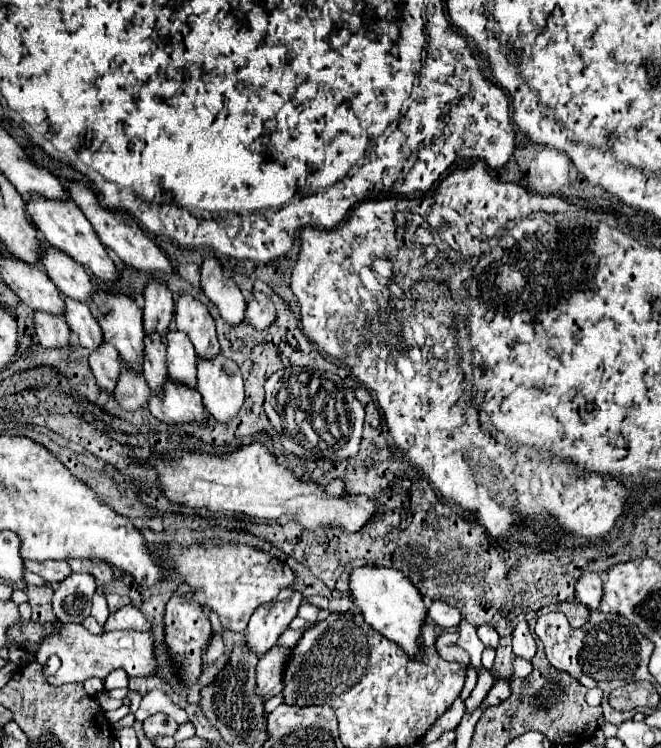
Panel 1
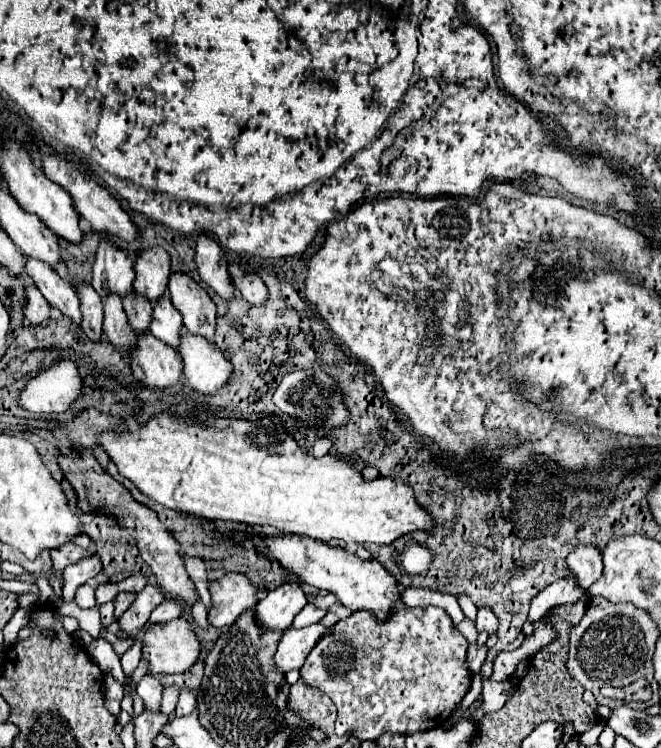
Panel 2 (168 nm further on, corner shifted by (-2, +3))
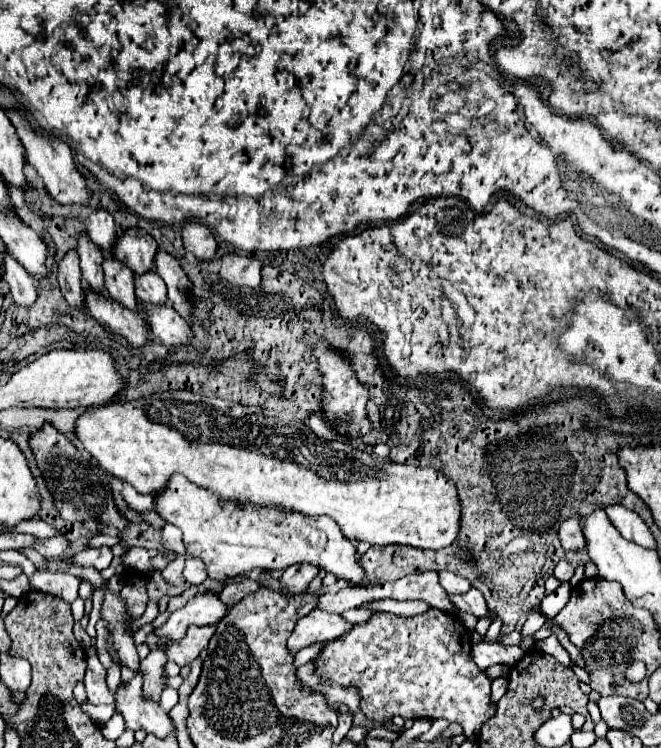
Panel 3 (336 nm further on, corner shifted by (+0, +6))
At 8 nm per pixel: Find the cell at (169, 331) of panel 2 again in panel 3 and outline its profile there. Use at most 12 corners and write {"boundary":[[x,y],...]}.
{"boundary":[[155,270],[135,274],[135,296],[165,304],[165,282]]}

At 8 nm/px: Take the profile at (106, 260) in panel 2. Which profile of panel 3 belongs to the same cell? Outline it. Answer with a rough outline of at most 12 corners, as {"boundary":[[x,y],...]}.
{"boundary":[[89,214],[87,234],[111,258],[117,238],[113,216]]}

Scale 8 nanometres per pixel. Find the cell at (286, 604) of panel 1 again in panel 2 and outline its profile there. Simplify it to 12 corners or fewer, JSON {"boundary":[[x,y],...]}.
{"boundary":[[283,583],[255,607],[263,631],[287,631],[307,597]]}

